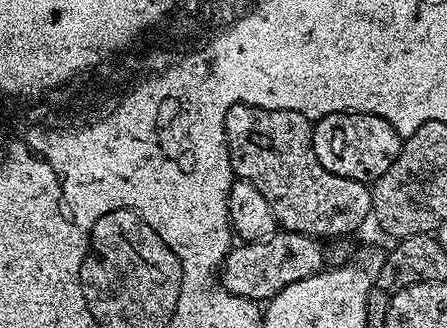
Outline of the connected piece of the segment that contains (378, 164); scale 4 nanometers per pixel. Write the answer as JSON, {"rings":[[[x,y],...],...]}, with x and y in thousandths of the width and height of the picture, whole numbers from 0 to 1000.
{"rings":[[[752,341],[732,348],[700,378],[700,454],[705,482],[740,530],[832,555],[846,549],[884,494],[902,418],[857,360],[819,341]]]}

